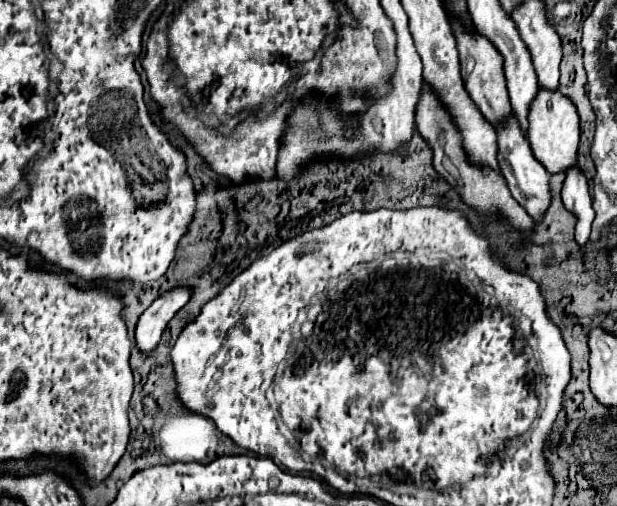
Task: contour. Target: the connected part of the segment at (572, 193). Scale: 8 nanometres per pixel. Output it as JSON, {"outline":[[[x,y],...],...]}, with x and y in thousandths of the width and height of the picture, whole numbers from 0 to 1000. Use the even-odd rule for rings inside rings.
{"outline":[[[938,328],[925,332],[922,340],[916,340],[909,391],[912,391],[916,411],[935,427],[932,474],[935,474],[938,486],[945,486],[955,474],[958,439],[964,431],[964,419],[958,411],[958,383],[955,383],[951,356],[948,356],[945,340],[938,336]]]}

